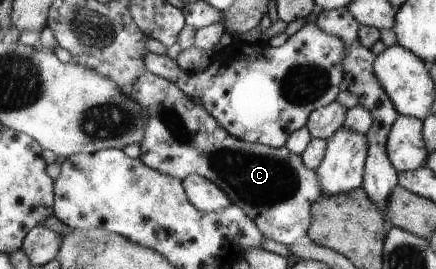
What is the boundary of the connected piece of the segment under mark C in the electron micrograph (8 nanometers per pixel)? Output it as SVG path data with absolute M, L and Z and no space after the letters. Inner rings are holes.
M147 70L135 80L130 90L130 98L146 112L146 132L144 140L139 144L141 151L139 159L148 165L148 168L176 176L180 180L194 173L211 180L227 193L234 205L247 212L260 232L274 242L286 244L288 247L307 234L312 222L312 206L323 195L323 189L320 188L316 170L308 168L300 154L290 152L286 146L271 148L268 145L248 143L232 136L203 105L192 100L179 85L172 84L170 80L164 80Z

